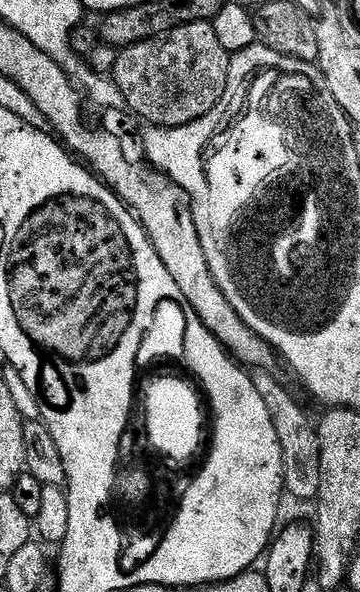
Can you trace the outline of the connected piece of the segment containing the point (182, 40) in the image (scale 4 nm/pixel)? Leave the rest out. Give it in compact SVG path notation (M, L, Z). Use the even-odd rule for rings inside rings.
M213 21L184 24L140 44L119 49L112 77L122 94L125 109L139 114L150 126L163 126L171 130L200 120L205 114L212 112L216 104L220 104L220 96L225 95L224 88L228 84L231 57L216 37Z

